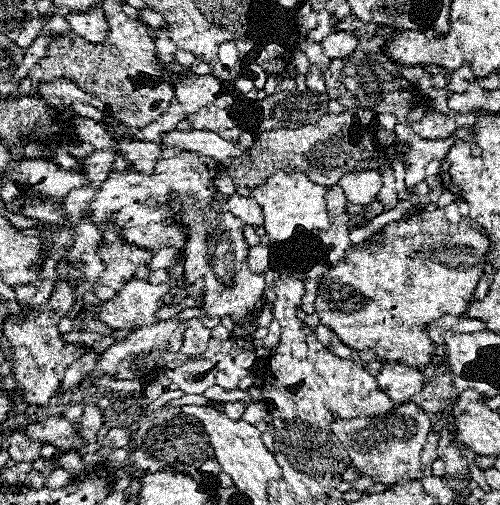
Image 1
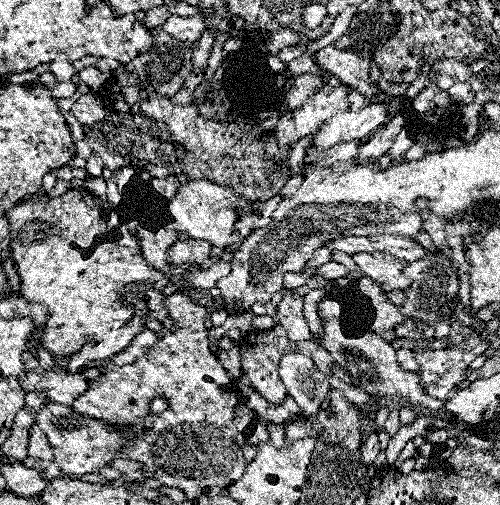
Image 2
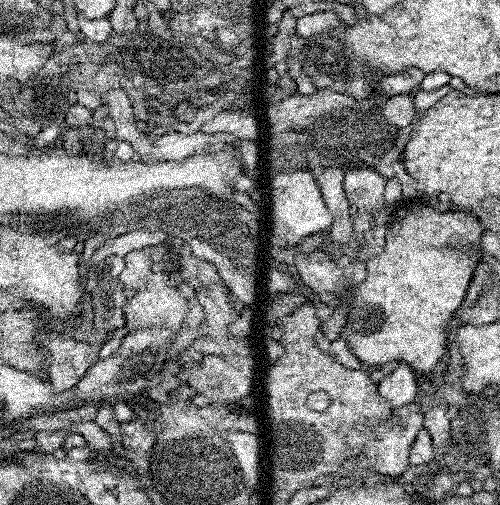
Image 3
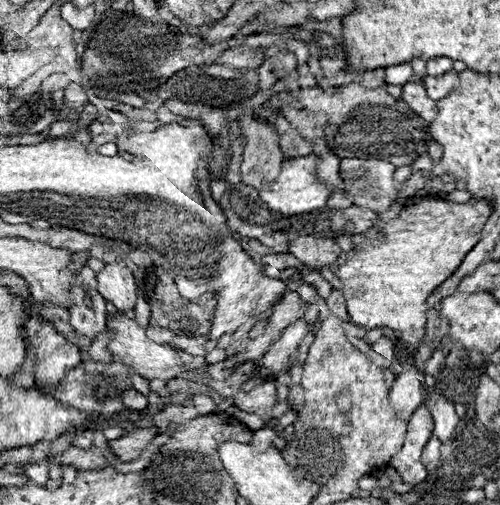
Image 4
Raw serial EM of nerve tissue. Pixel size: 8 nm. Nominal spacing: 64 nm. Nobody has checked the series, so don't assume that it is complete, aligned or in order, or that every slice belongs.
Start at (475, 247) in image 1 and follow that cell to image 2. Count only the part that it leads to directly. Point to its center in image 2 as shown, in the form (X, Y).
(107, 295)

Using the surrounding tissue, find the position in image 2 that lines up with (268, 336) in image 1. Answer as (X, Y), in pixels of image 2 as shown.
(217, 336)

